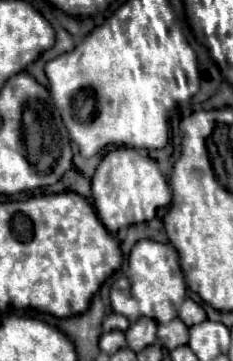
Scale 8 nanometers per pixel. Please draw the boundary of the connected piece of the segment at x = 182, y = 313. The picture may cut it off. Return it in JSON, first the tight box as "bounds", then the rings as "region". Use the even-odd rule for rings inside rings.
{"bounds":[179,299,207,327],"region":[[[185,299],[185,303],[179,307],[179,319],[183,319],[183,323],[187,323],[187,327],[191,327],[195,323],[203,323],[207,319],[207,315],[197,301]]]}

